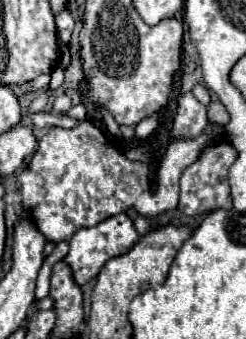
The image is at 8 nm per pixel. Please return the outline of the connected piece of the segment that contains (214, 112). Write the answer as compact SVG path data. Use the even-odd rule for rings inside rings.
M209 103L207 105L207 117L211 123L221 123L221 125L227 125L227 121L229 121L229 115L221 103Z

